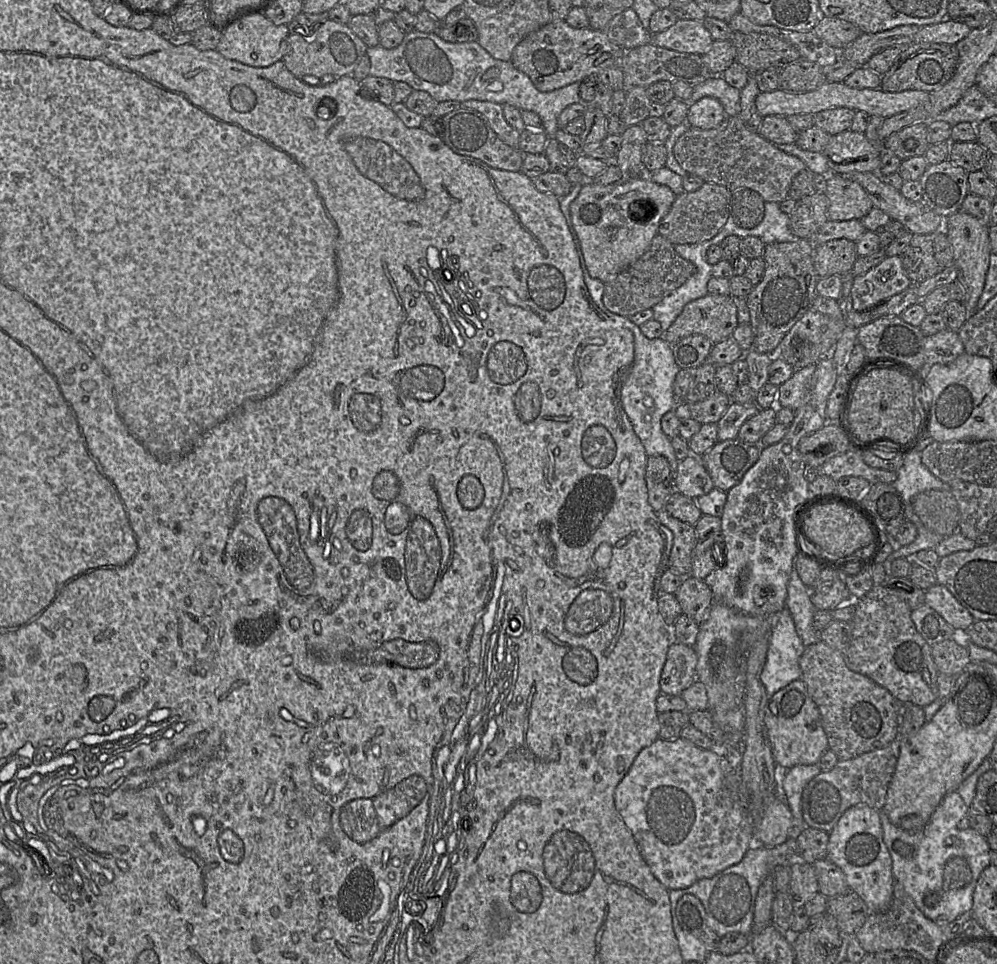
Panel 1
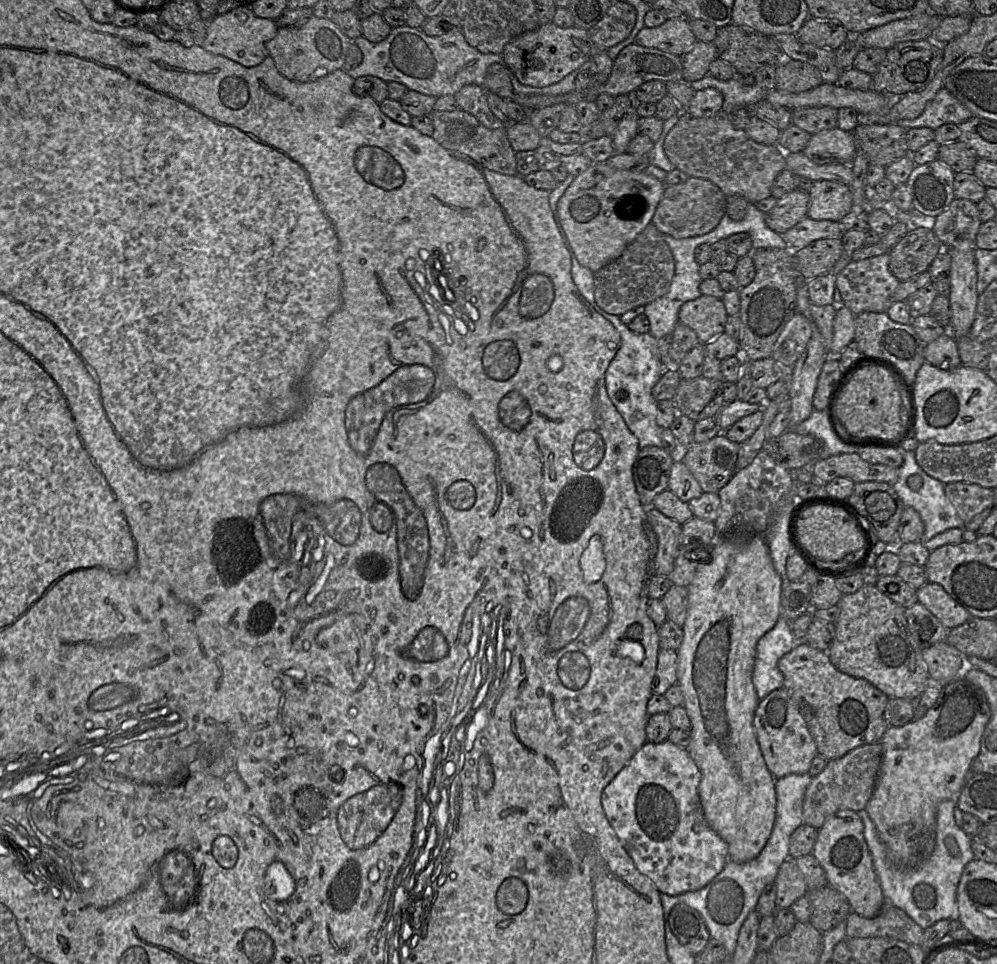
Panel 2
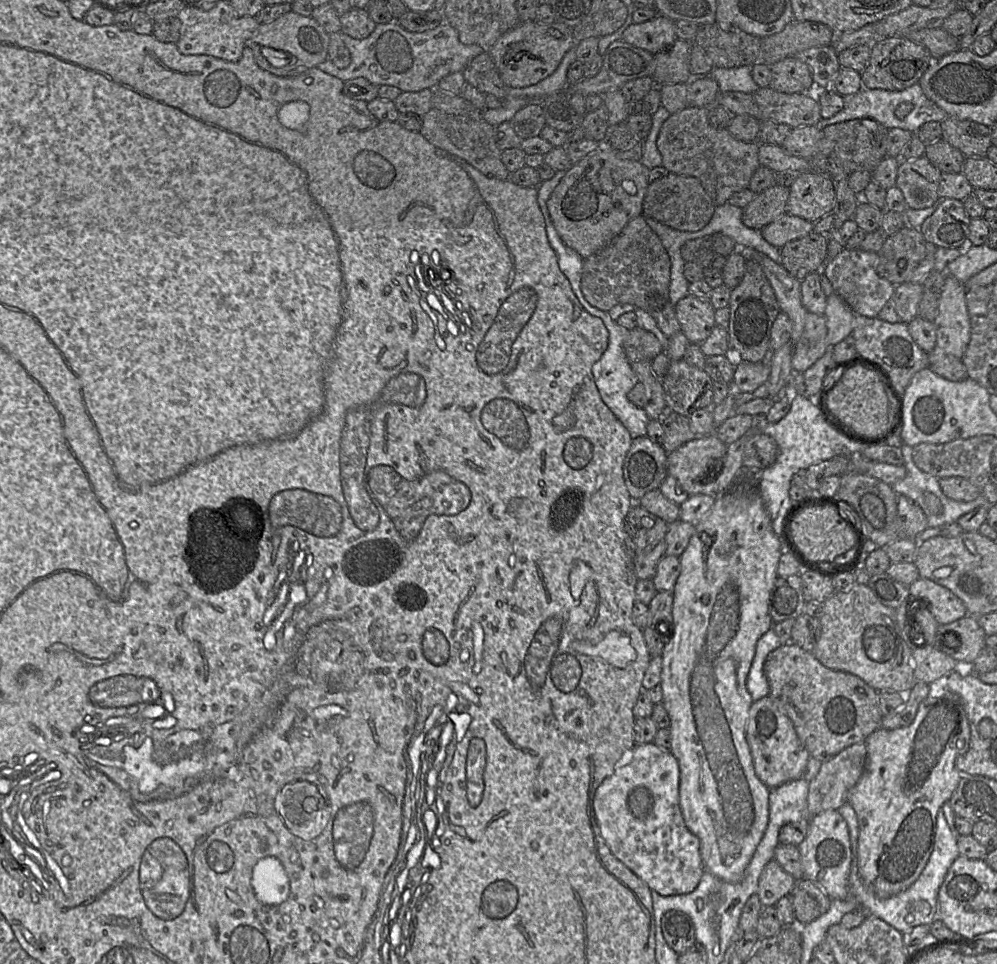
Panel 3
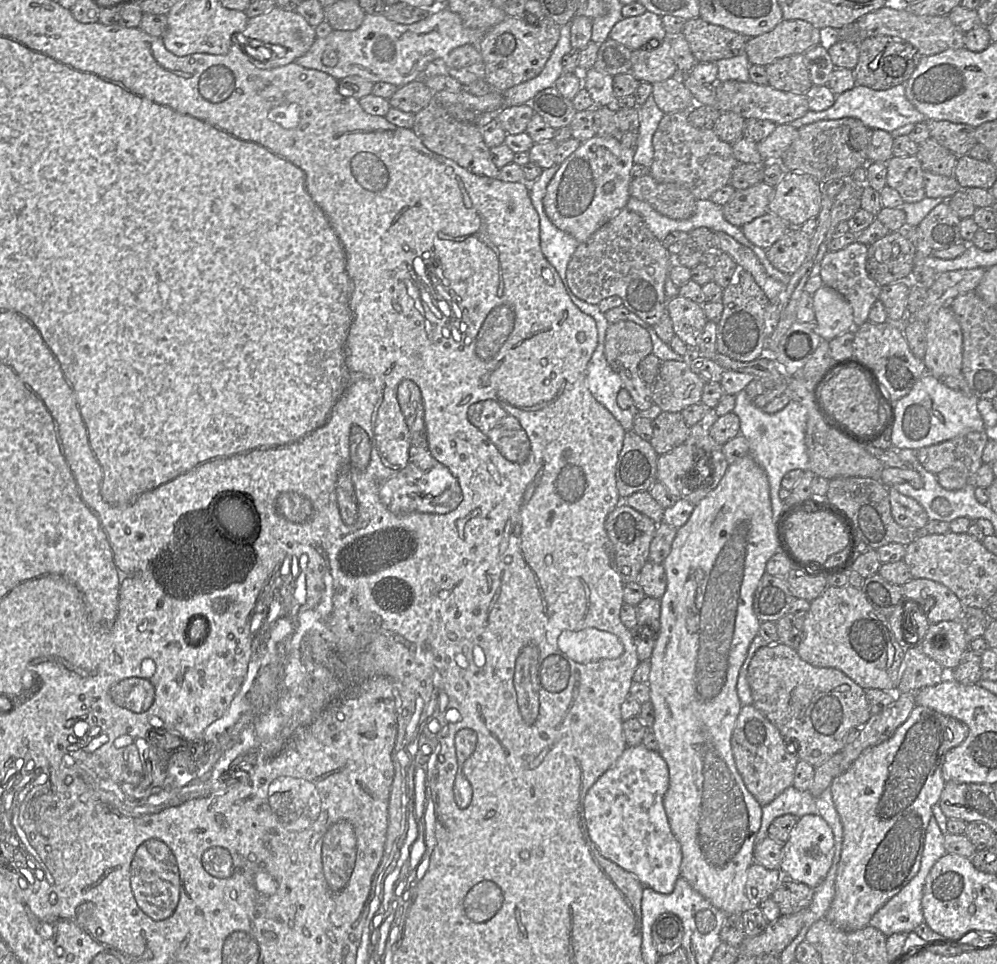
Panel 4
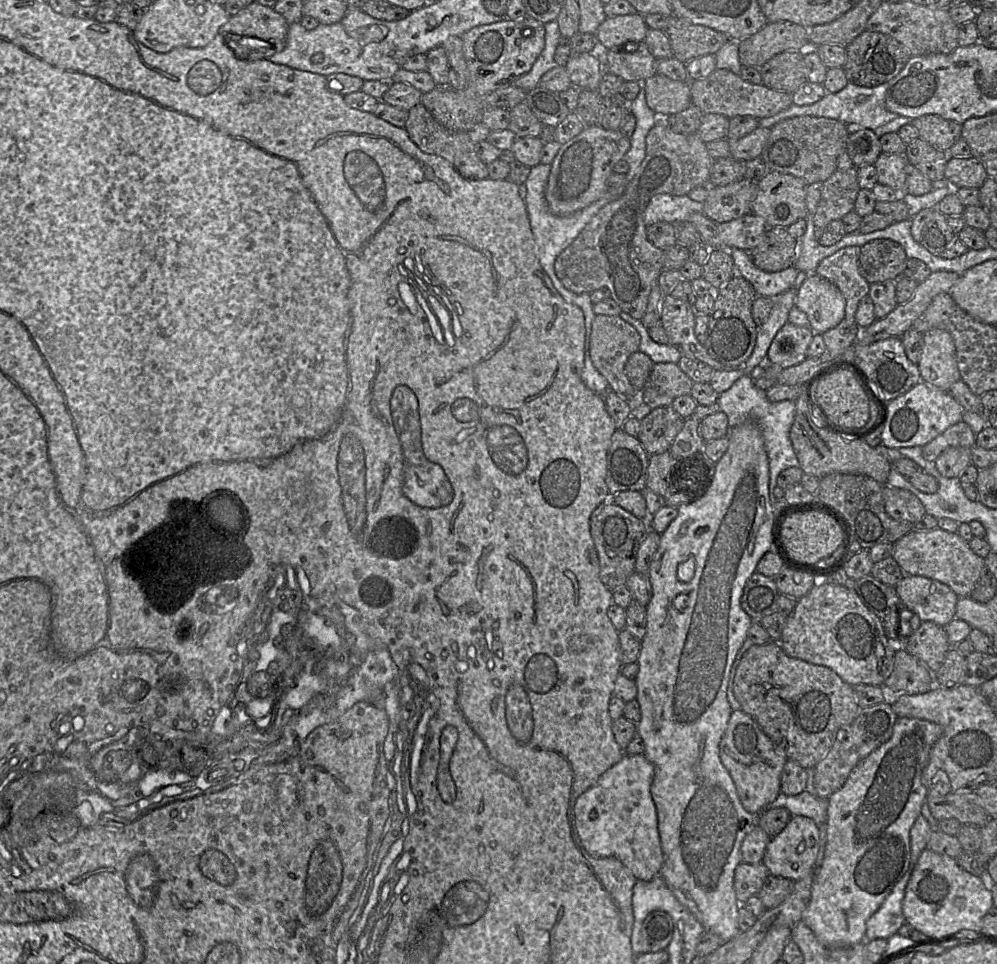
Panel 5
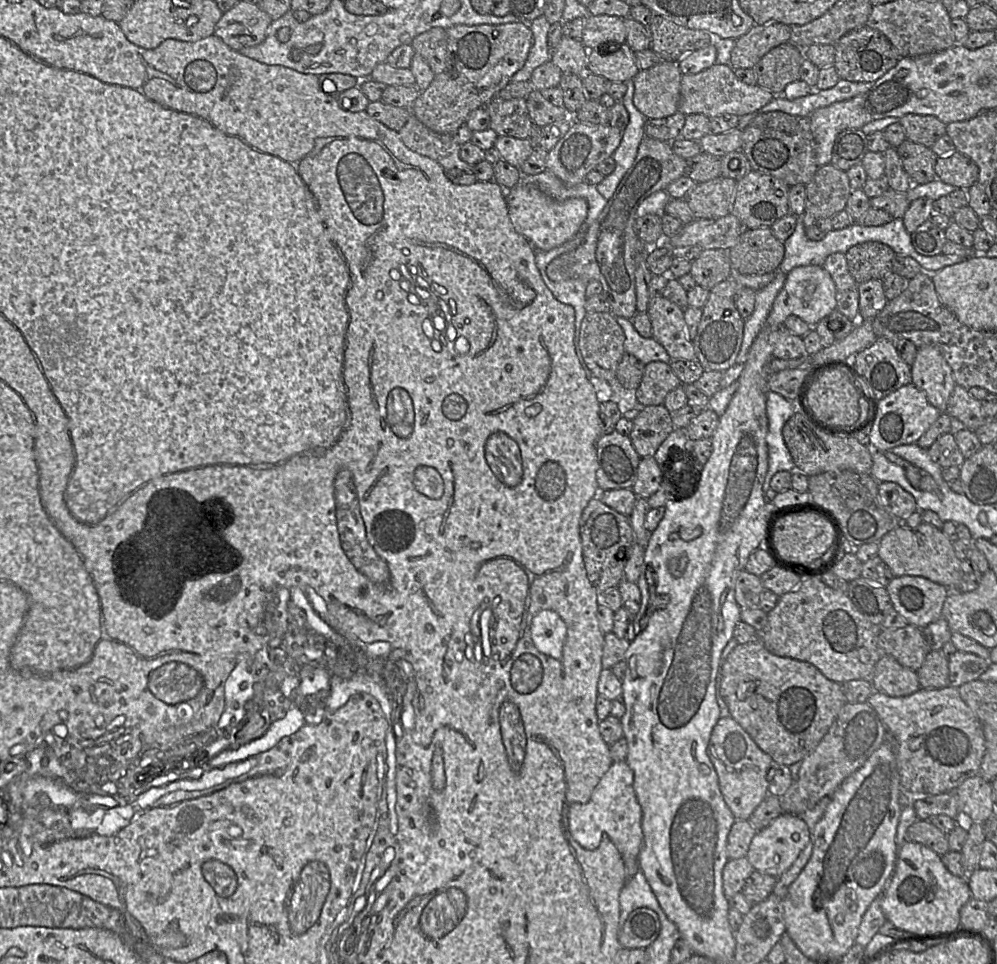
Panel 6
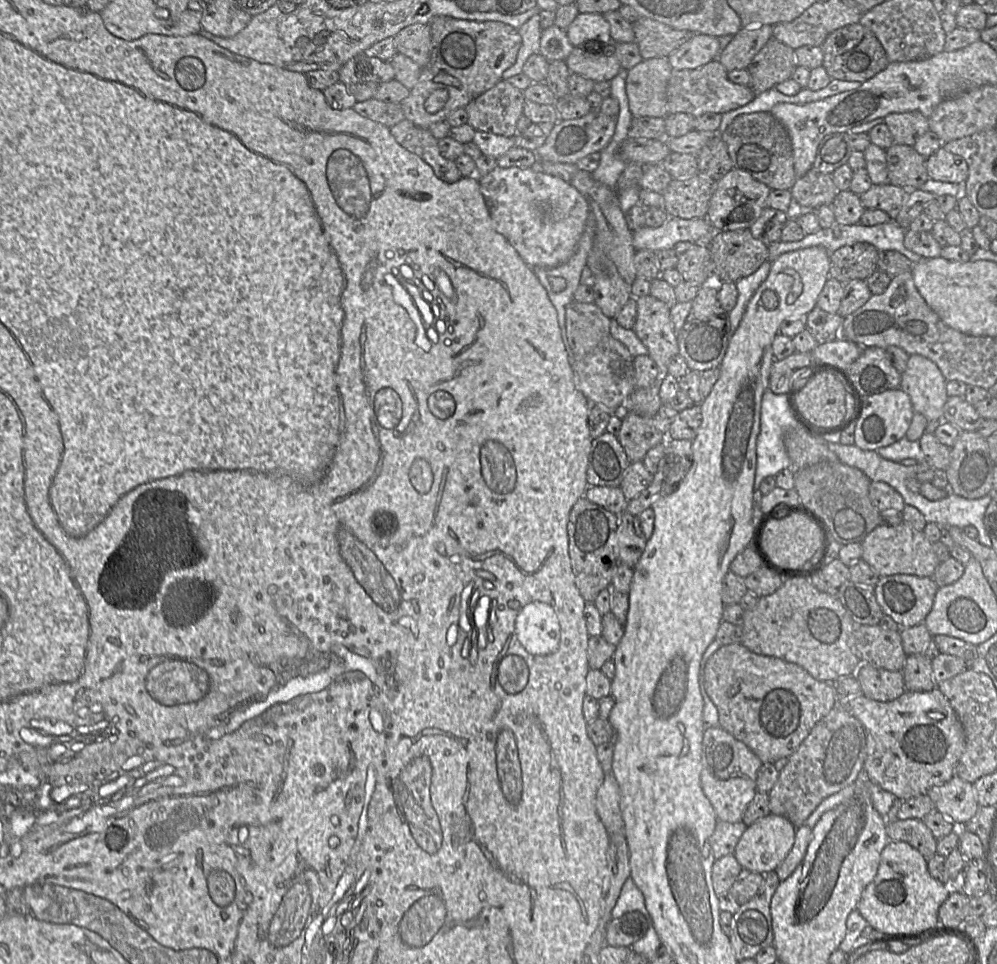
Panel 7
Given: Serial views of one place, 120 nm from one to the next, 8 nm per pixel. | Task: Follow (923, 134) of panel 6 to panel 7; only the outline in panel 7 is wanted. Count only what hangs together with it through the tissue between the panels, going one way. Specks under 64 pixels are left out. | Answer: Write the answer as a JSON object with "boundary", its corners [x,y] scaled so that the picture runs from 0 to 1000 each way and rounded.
{"boundary":[[[922,115],[894,117],[886,126],[895,139],[897,149],[916,151],[923,141],[933,136],[931,122]]]}

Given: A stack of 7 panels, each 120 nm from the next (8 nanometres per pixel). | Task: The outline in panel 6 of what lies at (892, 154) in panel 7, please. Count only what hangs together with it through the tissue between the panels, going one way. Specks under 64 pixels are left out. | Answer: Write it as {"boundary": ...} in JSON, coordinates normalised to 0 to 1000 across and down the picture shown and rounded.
{"boundary":[[[909,144],[899,157],[916,192],[930,191],[939,186],[938,170],[941,162],[936,156]]]}

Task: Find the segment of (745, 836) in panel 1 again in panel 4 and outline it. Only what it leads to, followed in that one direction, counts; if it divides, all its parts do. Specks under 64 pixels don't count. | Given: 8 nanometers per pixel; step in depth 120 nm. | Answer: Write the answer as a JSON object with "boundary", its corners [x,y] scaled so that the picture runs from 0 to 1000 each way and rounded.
{"boundary":[[[644,772],[629,774],[618,791],[590,820],[585,833],[589,867],[602,886],[634,906],[645,919],[664,927],[675,924],[682,910],[684,893],[683,879],[673,862],[665,834],[670,815],[670,795],[660,779],[649,777]]]}

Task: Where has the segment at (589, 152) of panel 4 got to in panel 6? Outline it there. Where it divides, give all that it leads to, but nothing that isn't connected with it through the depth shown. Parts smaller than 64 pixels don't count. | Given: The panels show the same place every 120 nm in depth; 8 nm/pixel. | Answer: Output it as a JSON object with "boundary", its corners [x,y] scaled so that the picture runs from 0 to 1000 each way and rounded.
{"boundary":[[[575,126],[568,139],[550,157],[548,174],[569,193],[585,190],[592,177],[614,162],[624,145],[624,140],[625,136],[611,129]]]}

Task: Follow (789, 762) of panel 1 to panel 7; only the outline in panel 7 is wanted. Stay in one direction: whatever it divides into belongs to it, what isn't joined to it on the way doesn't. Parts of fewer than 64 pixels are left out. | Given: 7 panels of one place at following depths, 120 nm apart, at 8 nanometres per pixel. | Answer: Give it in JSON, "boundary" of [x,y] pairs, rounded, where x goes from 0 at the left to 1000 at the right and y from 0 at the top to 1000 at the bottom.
{"boundary":[[[723,754],[707,755],[705,767],[705,794],[702,804],[704,820],[714,835],[720,852],[740,854],[759,823],[759,801],[763,788],[743,769]]]}

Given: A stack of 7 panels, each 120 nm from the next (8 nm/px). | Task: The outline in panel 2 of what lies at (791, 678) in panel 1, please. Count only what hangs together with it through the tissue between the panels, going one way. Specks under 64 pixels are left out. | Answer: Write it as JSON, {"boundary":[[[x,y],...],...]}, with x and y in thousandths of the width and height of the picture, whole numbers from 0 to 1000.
{"boundary":[[[783,639],[777,649],[761,663],[754,699],[761,727],[785,713],[786,702],[780,693],[780,686],[800,666],[791,650],[791,643]]]}

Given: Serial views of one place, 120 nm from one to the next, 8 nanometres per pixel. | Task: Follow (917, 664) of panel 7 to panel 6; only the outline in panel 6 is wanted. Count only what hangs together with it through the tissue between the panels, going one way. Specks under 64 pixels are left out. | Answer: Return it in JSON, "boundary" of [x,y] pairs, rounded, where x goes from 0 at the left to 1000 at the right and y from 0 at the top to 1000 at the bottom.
{"boundary":[[[944,674],[933,675],[919,699],[924,715],[944,715],[952,712],[951,682]]]}

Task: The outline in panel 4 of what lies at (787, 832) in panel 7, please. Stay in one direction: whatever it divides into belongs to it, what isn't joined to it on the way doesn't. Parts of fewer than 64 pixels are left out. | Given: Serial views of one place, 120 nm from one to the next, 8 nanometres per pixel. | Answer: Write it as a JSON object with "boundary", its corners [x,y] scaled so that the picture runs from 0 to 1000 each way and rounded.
{"boundary":[[[819,843],[800,849],[785,876],[785,890],[782,904],[788,911],[806,916],[813,921],[819,920],[828,910],[836,893],[837,868],[834,859]]]}

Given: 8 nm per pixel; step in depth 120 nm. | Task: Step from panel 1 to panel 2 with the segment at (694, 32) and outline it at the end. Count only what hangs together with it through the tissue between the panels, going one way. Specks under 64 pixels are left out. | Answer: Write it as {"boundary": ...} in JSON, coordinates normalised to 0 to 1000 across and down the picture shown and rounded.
{"boundary":[[[684,18],[669,20],[660,28],[646,28],[637,38],[636,46],[685,58],[695,51],[698,44],[690,20]]]}

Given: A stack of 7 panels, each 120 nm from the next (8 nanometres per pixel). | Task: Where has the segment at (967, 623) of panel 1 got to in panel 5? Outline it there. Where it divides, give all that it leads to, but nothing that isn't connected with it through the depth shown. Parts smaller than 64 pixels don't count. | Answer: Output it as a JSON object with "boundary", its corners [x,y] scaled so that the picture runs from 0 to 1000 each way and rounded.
{"boundary":[[[909,596],[898,611],[904,627],[917,634],[925,644],[937,645],[947,650],[958,641],[962,618],[941,602]]]}

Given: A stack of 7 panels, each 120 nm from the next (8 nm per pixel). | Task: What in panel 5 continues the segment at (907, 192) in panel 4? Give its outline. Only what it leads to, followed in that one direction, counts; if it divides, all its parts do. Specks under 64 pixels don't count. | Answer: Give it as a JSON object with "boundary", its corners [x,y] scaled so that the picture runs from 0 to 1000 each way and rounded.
{"boundary":[[[884,159],[877,169],[882,191],[892,193],[902,202],[909,200],[909,173],[913,170],[908,160]]]}

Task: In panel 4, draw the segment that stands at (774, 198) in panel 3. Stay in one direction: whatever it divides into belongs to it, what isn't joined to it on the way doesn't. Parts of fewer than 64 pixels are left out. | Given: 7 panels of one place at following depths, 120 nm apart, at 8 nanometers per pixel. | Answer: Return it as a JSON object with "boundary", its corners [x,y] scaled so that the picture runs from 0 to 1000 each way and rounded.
{"boundary":[[[766,189],[748,196],[738,196],[732,207],[724,214],[727,227],[744,235],[748,231],[771,220],[776,194]]]}

